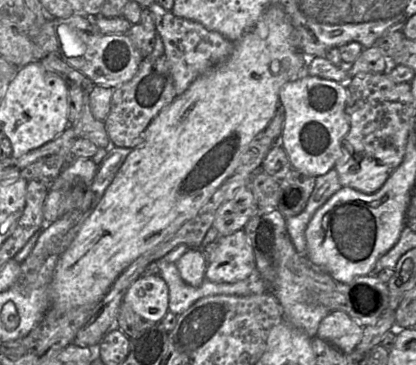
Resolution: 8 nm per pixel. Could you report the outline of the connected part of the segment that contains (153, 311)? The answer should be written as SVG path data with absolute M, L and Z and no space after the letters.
M160 275L140 276L128 288L123 302L143 321L157 323L169 312L169 290Z

